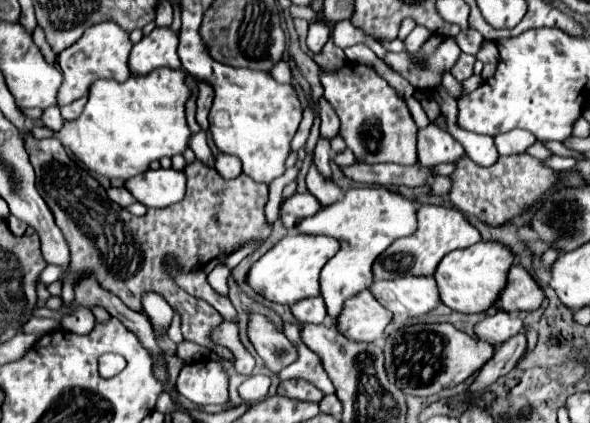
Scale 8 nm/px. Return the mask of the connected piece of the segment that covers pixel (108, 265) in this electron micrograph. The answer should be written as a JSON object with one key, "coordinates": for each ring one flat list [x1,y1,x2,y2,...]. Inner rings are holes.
{"coordinates":[[31,132,21,136,25,140,31,164,37,170,37,190,41,198,49,202,49,210,53,210,53,218,57,218,57,226,69,242,71,268,69,278,63,282,63,302,69,304,73,300,73,288,85,276,95,276,101,288,109,290,121,298,125,306,141,314,145,312,141,296,145,292,157,292,175,312,179,312,185,340,201,344,211,352,217,352,221,358,231,360,233,354,227,348,221,348,209,340,211,330,223,320,221,314,205,300,183,292,167,276,163,258,165,254,175,254,183,270,199,270,217,258,217,254,231,254,251,238,265,240,271,234,271,226,265,224,267,186,253,182,245,174,225,180,217,174,217,170,205,168,199,160,195,160,185,168,185,198,167,208,149,208,145,216,137,218,129,212,121,214,121,208,107,198,105,188,65,152,57,138,35,140]]}

